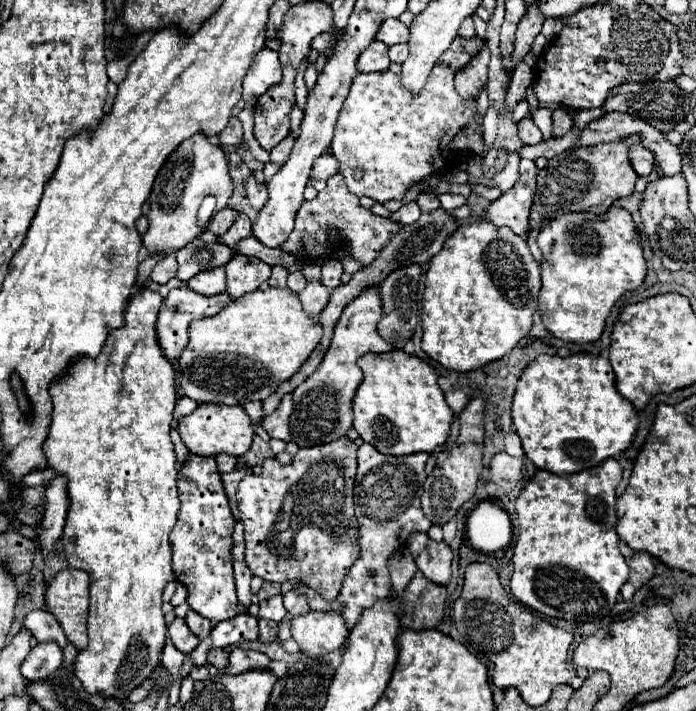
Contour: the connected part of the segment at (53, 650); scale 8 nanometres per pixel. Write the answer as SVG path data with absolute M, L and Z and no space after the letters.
M42 642L36 644L22 662L22 674L26 680L40 680L52 674L62 664L62 650L56 642Z

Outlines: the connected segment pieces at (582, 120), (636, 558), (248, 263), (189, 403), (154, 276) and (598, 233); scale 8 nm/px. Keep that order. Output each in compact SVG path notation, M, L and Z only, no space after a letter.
M598 108L598 110L576 110L576 112L574 112L574 124L576 124L576 128L582 128L584 124L600 118L602 114L604 114L604 112L602 112L600 108Z
M620 542L620 552L622 552L622 556L626 558L626 562L630 566L630 578L622 586L620 594L622 594L624 600L632 600L634 592L656 574L656 568L654 568L654 562L652 562L650 554L646 554L646 552L634 552L624 542Z
M236 254L228 266L226 266L226 276L228 276L228 292L232 292L234 300L256 290L264 280L270 278L272 266L258 258L250 256L240 256Z
M180 398L178 402L176 402L176 410L174 410L174 418L176 420L180 420L182 416L186 416L186 414L192 414L192 410L196 408L196 402L194 400L190 400L190 398Z
M174 252L172 254L166 254L152 270L150 274L150 280L152 282L158 282L158 284L166 284L170 278L176 276L176 256Z
M610 206L608 212L600 216L588 212L562 214L540 230L538 246L542 250L542 288L538 294L538 308L548 332L564 342L586 344L598 340L614 302L624 292L638 288L646 278L646 262L638 244L638 232L630 212L620 206Z

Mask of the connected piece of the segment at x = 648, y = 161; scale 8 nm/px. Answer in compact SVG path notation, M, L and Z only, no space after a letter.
M636 146L636 150L632 150L630 158L632 158L632 166L634 166L638 176L650 176L652 174L654 154L650 150L646 150L644 146Z

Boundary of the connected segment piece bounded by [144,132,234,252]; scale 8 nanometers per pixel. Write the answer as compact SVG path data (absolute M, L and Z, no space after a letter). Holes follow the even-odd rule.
M202 132L184 140L164 162L160 168L154 188L150 192L150 212L148 212L148 232L144 234L144 246L150 252L172 252L180 246L192 242L202 228L198 226L196 214L200 202L206 194L214 194L218 198L218 210L228 206L228 198L232 196L232 180L228 174L228 160L222 146L212 144L208 136ZM174 198L174 202L170 202Z

